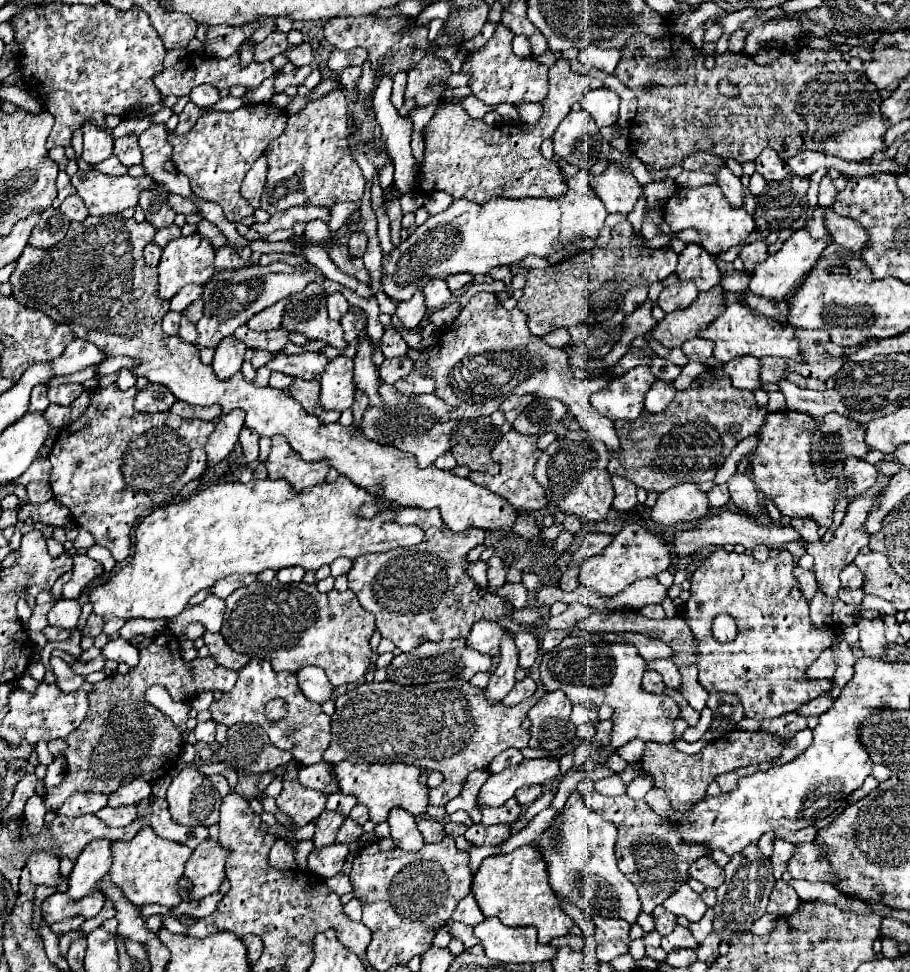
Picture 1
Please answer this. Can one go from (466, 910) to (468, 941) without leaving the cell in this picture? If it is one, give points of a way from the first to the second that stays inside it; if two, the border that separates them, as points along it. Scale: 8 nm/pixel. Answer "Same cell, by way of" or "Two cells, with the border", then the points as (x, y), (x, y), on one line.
Two cells, with the border (450, 919), (451, 921), (461, 922), (473, 927)

